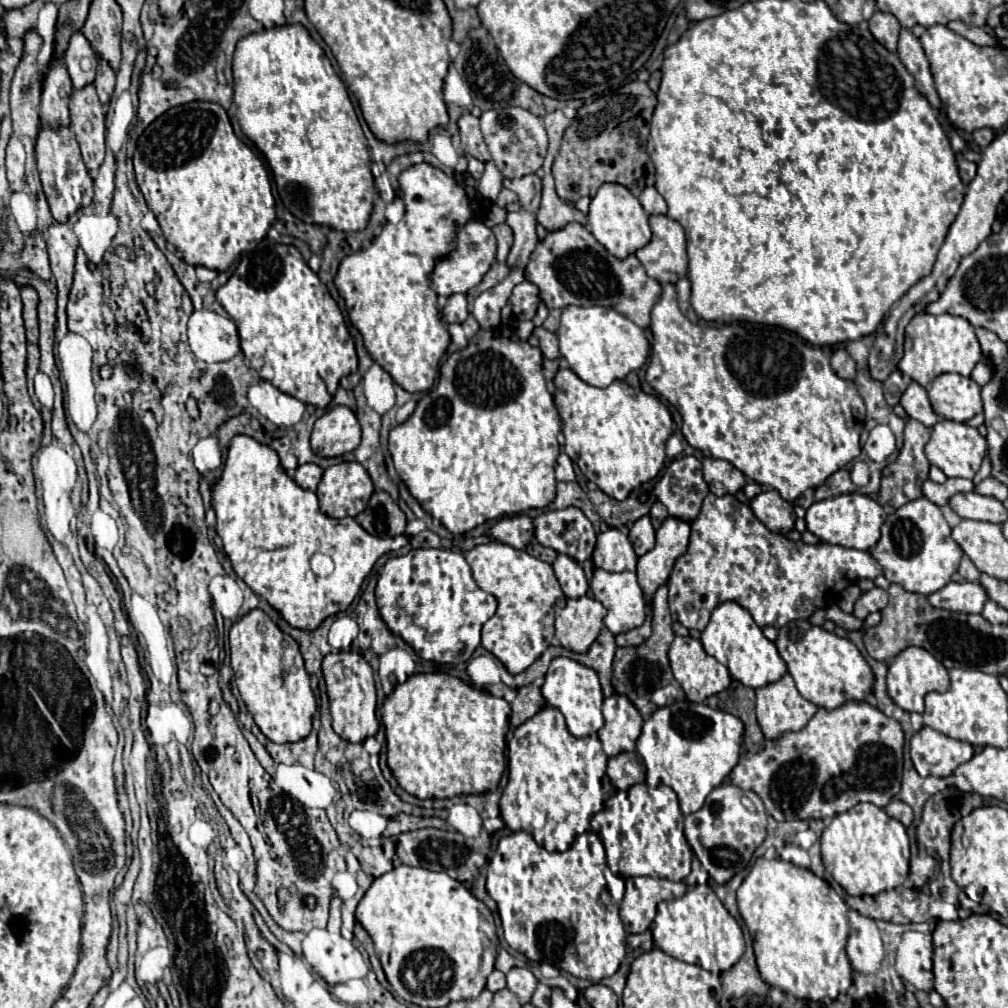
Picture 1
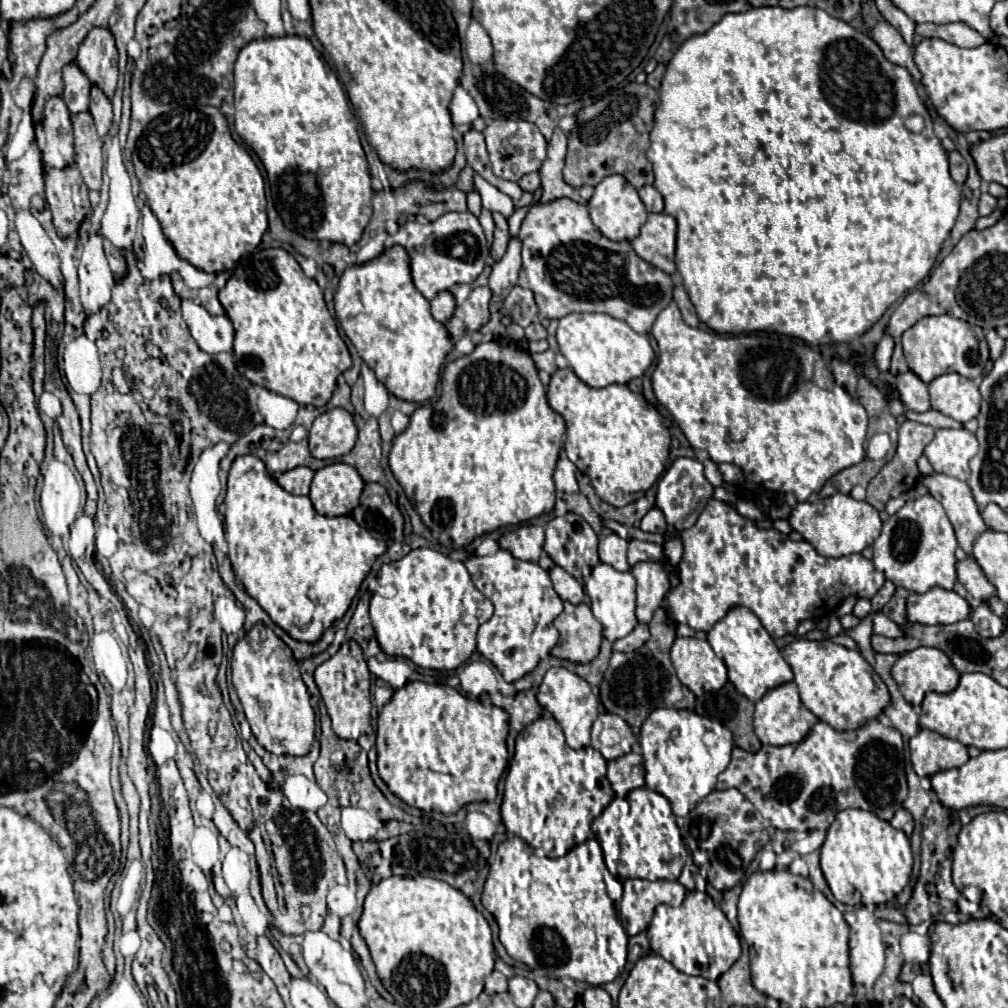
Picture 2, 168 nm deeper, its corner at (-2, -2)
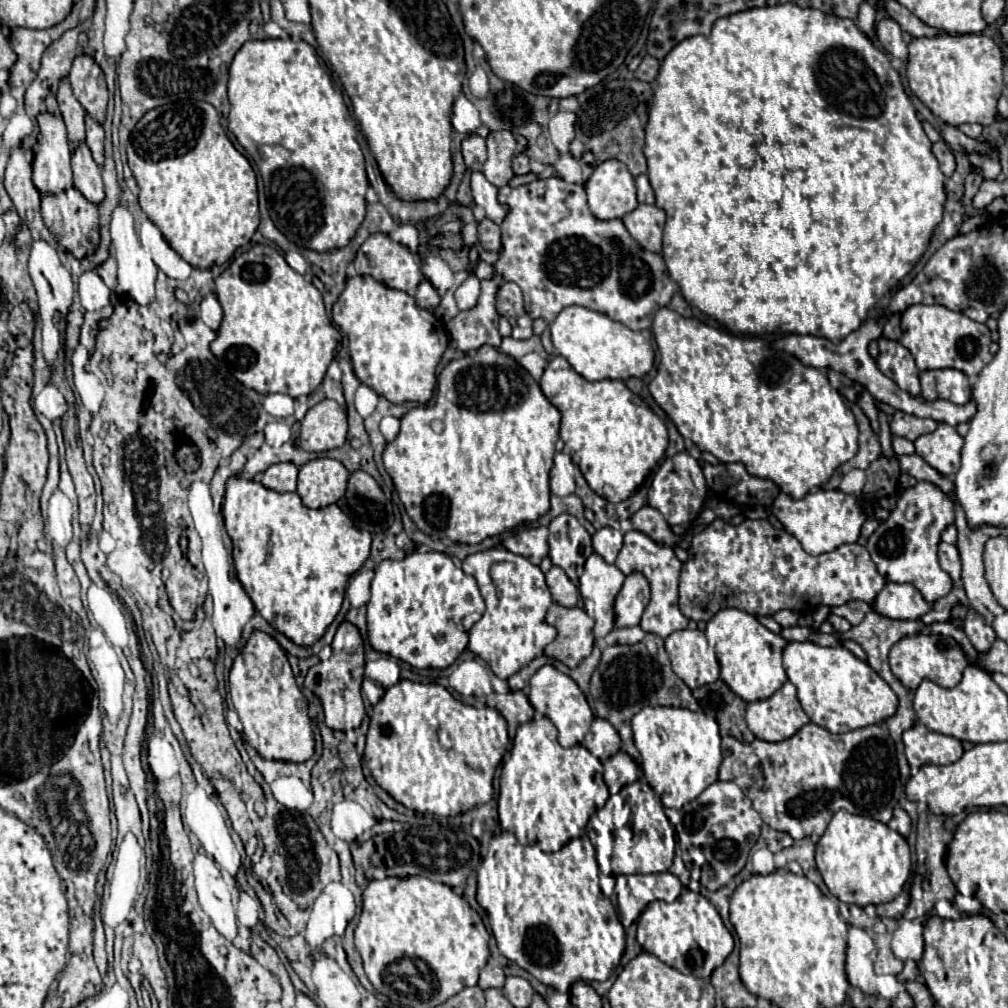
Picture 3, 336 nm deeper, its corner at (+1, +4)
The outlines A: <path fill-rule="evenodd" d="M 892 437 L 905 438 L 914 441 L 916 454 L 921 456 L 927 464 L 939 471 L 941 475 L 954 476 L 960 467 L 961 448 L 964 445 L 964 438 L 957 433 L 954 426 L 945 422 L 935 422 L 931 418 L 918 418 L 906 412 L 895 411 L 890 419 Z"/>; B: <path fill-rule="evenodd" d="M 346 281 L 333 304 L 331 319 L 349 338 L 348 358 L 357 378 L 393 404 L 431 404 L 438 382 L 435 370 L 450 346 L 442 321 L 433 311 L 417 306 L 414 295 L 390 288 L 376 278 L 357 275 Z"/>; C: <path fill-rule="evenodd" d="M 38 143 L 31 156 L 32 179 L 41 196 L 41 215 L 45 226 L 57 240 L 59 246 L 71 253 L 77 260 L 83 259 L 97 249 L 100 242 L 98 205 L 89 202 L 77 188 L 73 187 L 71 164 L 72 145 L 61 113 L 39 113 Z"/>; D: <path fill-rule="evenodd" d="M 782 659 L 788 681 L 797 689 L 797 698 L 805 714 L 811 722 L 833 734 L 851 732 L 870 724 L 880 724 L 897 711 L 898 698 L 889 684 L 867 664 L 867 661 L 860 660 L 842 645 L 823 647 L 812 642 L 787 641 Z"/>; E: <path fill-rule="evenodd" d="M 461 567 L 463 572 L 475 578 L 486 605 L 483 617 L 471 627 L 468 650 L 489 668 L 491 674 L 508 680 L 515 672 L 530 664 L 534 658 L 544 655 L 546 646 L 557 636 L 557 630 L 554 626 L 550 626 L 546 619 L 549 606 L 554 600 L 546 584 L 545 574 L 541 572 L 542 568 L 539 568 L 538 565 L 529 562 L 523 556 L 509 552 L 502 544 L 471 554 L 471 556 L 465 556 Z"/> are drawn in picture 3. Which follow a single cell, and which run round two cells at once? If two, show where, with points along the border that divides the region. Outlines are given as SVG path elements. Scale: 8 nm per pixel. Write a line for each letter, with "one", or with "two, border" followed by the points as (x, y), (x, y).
A: two, border (938, 423), (932, 431), (922, 433), (913, 440)
B: one
C: two, border (72, 187), (69, 186), (58, 193), (42, 193)
D: one
E: one

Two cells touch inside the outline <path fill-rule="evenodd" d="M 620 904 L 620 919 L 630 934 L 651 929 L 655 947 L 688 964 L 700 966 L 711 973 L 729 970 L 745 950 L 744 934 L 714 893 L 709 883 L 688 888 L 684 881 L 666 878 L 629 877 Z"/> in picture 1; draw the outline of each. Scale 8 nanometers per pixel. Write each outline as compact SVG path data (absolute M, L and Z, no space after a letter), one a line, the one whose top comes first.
M629 877L620 904L620 919L630 934L644 933L651 929L657 914L658 903L675 900L687 892L684 881L666 878Z
M709 883L688 888L680 898L658 903L657 914L651 925L655 947L688 964L700 966L711 973L729 970L745 950L744 934L714 893Z

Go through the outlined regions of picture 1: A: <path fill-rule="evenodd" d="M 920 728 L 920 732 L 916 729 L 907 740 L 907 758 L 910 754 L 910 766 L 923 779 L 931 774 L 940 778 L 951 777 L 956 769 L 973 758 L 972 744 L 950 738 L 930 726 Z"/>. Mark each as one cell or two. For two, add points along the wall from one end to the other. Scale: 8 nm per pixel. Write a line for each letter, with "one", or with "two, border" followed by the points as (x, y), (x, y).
A: one

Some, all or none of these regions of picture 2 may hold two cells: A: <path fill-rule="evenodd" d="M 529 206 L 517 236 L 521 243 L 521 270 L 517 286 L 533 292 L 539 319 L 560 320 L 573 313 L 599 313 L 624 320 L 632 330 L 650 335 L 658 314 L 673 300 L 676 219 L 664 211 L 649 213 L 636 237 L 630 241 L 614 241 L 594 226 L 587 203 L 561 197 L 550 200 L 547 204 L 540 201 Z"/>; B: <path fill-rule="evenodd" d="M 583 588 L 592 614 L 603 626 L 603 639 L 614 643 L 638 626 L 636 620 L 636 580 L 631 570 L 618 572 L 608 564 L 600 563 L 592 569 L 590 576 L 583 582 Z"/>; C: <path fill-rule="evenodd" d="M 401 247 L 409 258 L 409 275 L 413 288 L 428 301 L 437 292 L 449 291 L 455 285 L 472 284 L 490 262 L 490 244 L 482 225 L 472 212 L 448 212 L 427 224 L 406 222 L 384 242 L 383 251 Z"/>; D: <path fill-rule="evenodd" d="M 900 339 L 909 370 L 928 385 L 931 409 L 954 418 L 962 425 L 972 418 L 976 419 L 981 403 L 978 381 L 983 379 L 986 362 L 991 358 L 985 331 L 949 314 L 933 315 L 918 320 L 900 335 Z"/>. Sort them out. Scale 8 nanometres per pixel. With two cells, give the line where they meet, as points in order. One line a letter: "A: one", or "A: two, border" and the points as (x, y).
A: two, border (629, 241), (631, 247), (643, 259), (671, 275)
B: one
C: one
D: two, border (977, 381), (960, 373), (946, 372), (937, 375), (927, 384)

